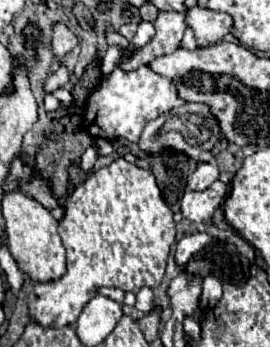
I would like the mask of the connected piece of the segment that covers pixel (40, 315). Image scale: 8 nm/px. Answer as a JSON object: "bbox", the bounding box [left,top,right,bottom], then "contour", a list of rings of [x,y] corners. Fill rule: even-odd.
{"bbox":[29,158,175,328],"contour":[[[125,158],[113,160],[109,166],[95,170],[85,184],[81,182],[65,202],[65,216],[59,222],[59,236],[67,250],[67,272],[59,280],[37,282],[29,294],[29,314],[41,326],[63,328],[73,324],[85,304],[97,294],[101,286],[115,286],[123,292],[137,294],[143,286],[157,288],[165,276],[167,258],[175,244],[173,212],[161,198],[151,170],[129,164]]]}

